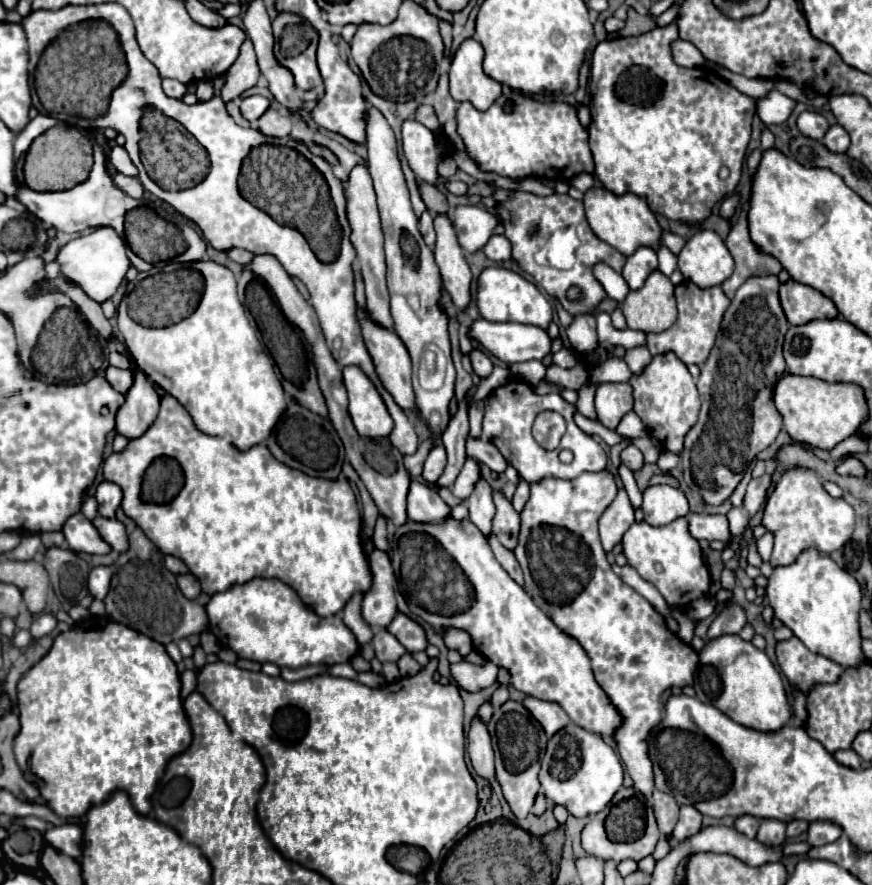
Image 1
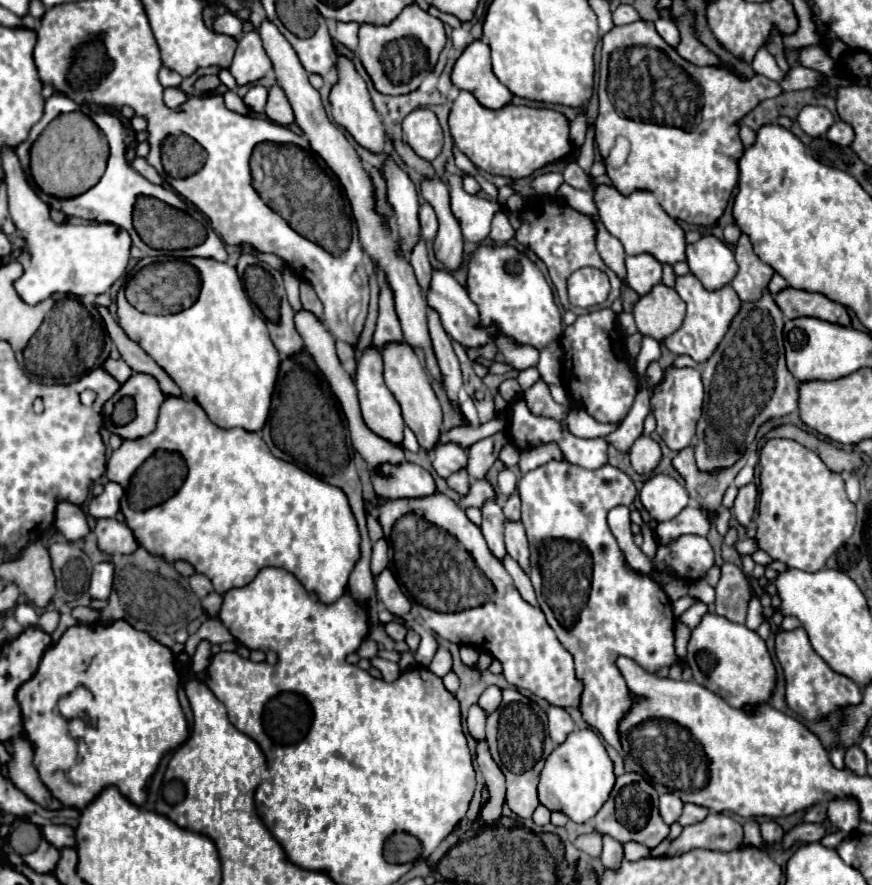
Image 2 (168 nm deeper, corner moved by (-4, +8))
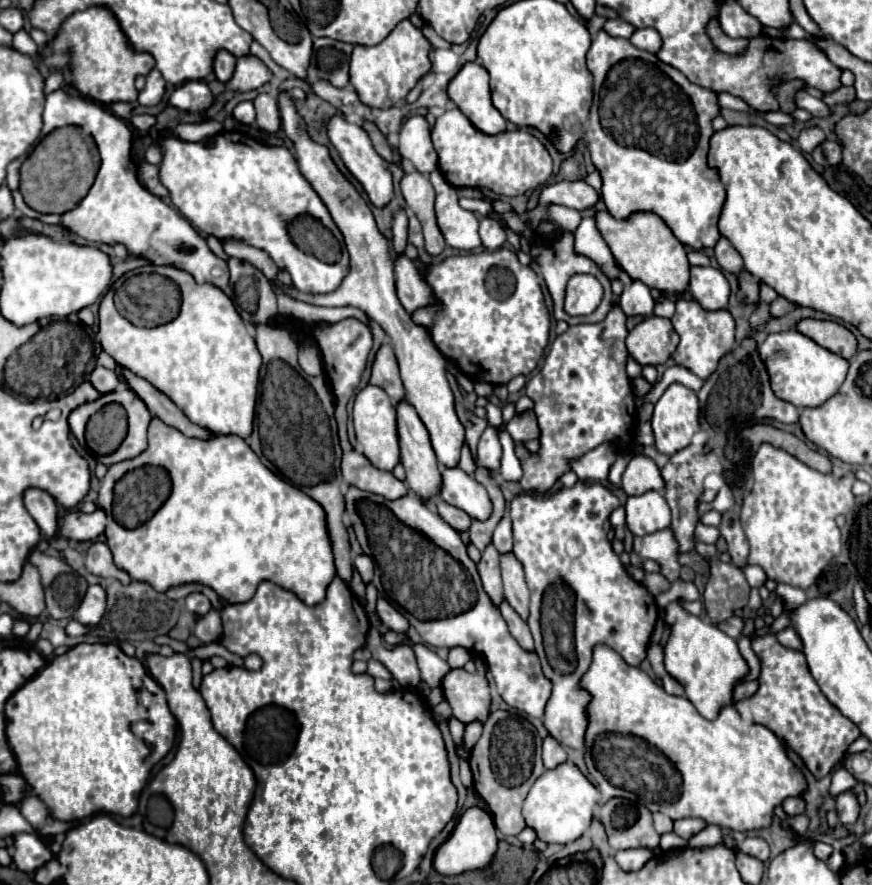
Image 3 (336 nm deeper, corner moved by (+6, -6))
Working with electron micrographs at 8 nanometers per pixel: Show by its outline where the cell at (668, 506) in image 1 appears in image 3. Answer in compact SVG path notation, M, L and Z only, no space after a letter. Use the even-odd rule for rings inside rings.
M646 491L642 495L628 497L624 507L626 525L638 537L670 527L670 507L660 491Z

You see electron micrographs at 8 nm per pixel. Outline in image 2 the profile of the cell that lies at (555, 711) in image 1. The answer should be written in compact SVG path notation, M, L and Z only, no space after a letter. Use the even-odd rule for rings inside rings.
M550 705L550 709L548 709L546 713L548 713L548 731L550 731L552 741L554 741L556 745L564 743L566 737L568 737L568 733L572 733L572 731L576 729L572 717L568 715L566 709L554 707L554 705Z

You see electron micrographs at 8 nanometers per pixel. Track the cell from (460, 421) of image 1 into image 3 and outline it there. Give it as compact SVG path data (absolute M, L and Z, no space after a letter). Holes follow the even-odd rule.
M440 497L434 499L434 501L436 501L436 511L440 513L440 517L442 517L446 523L450 523L456 531L466 531L466 529L470 527L470 517L468 517L462 509L458 509L458 507L454 507L454 505L448 505L448 503L442 501Z

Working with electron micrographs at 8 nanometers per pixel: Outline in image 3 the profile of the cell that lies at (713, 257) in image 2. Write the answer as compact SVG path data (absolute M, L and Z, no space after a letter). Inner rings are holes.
M690 267L688 289L694 301L706 311L724 309L730 297L730 285L720 269L714 267Z

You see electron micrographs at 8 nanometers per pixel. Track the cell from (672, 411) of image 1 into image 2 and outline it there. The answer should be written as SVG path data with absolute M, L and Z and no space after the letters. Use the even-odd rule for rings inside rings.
M668 367L664 373L664 381L658 387L654 387L652 407L658 421L656 433L672 451L682 451L692 443L696 435L696 423L702 413L702 401L704 401L704 387L700 379L700 371L692 367L684 367L684 369Z

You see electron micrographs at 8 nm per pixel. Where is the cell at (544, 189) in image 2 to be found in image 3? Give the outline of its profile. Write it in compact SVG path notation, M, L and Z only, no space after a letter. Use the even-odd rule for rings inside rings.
M550 203L550 205L546 207L546 211L548 211L548 219L550 219L550 221L554 221L554 223L558 223L558 227L570 229L570 231L574 231L574 229L578 227L580 219L582 219L576 209L568 209L568 207L554 205L554 203Z

